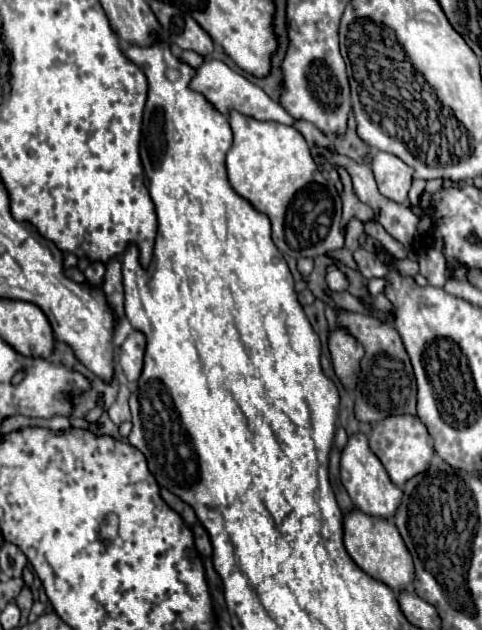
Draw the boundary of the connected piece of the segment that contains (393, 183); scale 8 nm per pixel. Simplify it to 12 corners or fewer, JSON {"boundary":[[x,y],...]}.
{"boundary":[[376,152],[372,172],[380,194],[408,200],[412,172],[392,154]]}

